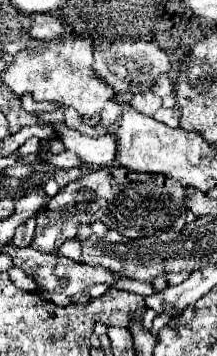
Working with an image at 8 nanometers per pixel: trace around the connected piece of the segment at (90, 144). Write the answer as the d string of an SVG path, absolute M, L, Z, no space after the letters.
M61 110L37 113L37 116L41 123L50 123L61 137L61 141L65 143L65 149L77 153L87 165L95 165L95 167L113 165L117 157L117 141L113 135L93 139L75 129L69 129L64 124L64 114Z

